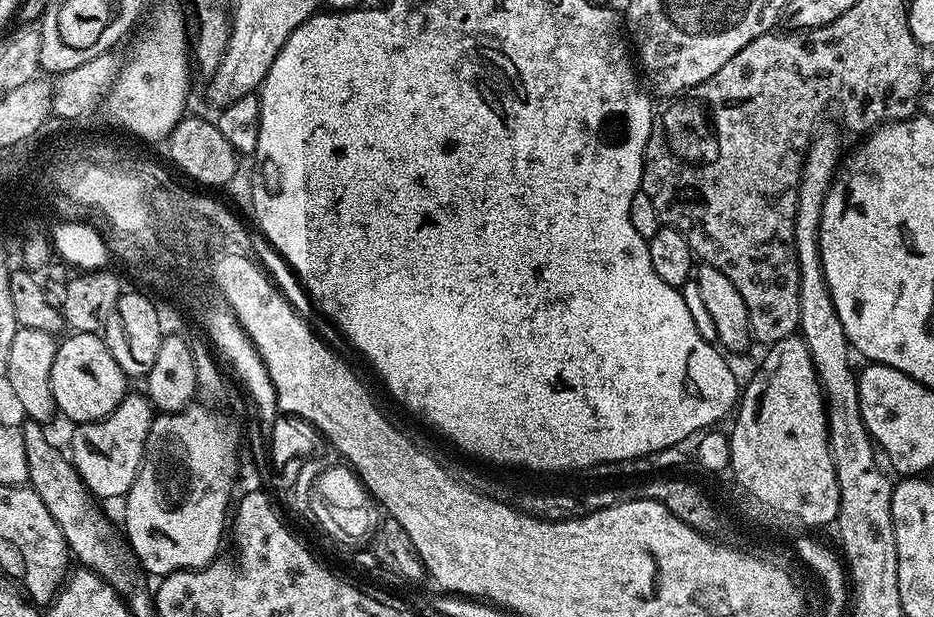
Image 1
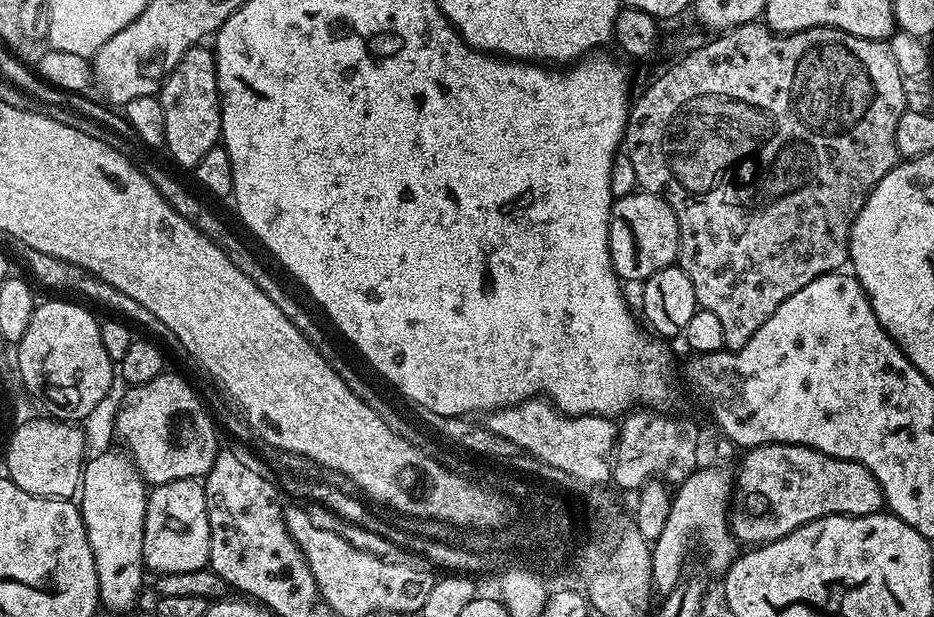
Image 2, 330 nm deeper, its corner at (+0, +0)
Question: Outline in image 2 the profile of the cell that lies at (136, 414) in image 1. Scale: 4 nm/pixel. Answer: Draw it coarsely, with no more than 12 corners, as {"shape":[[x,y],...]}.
{"shape":[[165,370],[117,412],[149,486],[207,476],[218,451],[201,393]]}

